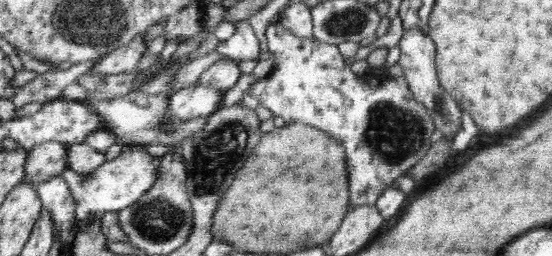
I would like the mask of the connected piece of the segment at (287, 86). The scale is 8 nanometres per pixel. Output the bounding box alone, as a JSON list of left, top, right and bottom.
[247,22,435,208]

